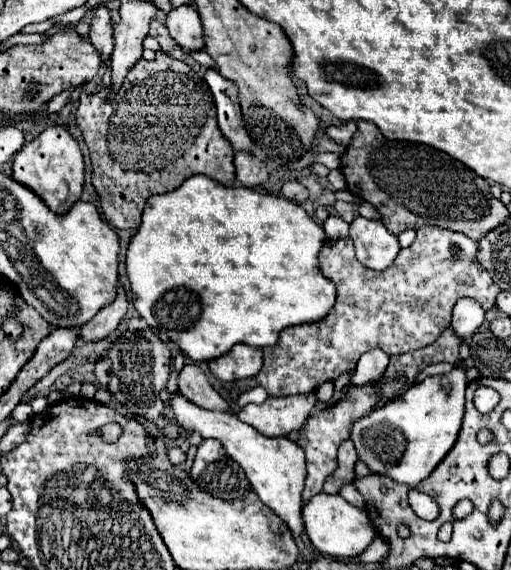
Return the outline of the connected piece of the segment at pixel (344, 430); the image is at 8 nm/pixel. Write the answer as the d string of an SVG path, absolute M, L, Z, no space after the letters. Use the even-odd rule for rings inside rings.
M446 329L438 341L434 345L428 345L424 349L416 349L410 353L402 353L402 355L394 355L390 357L390 365L384 373L384 377L380 381L362 385L362 387L350 387L348 395L334 407L328 407L316 415L312 415L306 425L300 429L300 439L298 445L304 449L306 453L306 467L308 467L308 477L306 477L306 487L304 487L304 497L302 501L310 501L310 497L314 497L316 493L322 491L322 485L326 481L326 477L336 469L336 451L338 445L350 437L350 427L354 421L358 421L360 417L364 417L366 413L370 413L372 409L376 409L378 405L388 403L390 399L400 397L408 387L412 387L414 377L432 363L458 363L458 347L460 347L462 339L452 331Z

